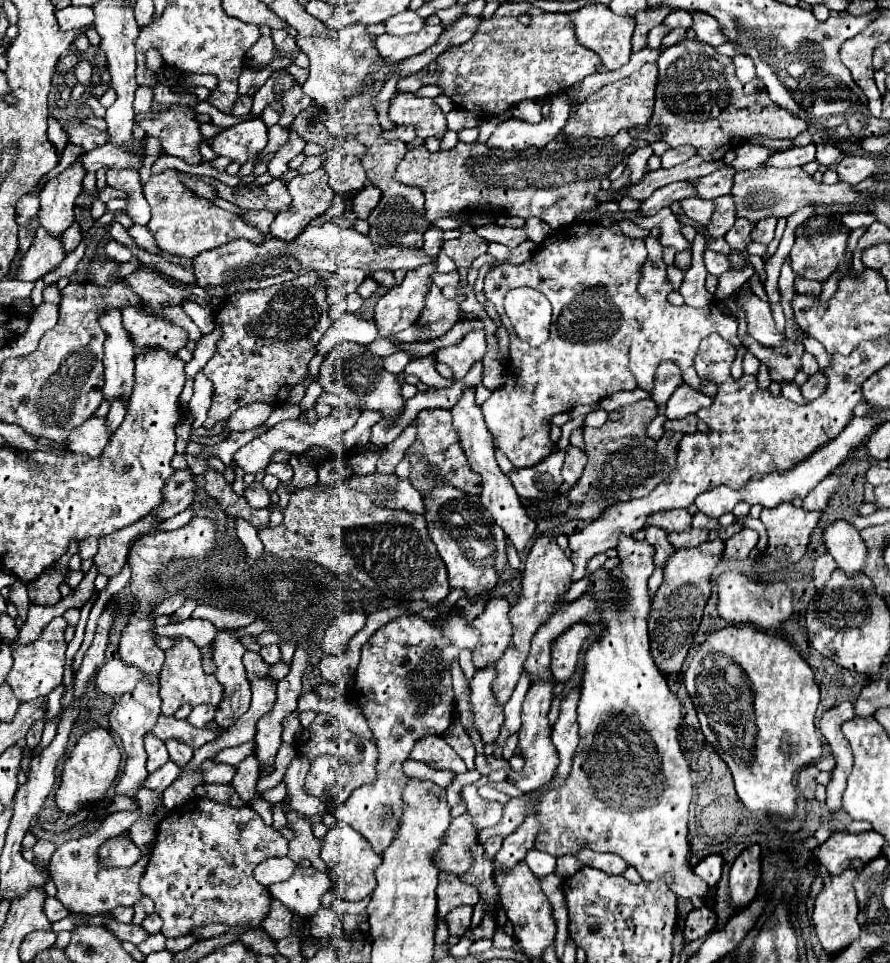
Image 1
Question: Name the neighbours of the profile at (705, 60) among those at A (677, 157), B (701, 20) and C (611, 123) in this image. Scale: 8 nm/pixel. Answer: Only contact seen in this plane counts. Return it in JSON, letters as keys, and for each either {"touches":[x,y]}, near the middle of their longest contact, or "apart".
{"A":{"touches":[686,144]},"B":{"touches":[705,42]},"C":{"touches":[654,98]}}

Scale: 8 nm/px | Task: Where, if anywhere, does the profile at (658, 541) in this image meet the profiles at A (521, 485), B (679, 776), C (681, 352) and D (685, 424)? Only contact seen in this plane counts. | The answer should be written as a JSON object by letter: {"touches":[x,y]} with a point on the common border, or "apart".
{"A":"apart","B":{"touches":[654,551]},"C":"apart","D":"apart"}

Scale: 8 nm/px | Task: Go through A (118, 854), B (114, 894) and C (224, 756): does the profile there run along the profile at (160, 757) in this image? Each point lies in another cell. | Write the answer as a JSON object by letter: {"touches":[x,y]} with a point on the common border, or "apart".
{"A":"apart","B":{"touches":[159,768]},"C":"apart"}

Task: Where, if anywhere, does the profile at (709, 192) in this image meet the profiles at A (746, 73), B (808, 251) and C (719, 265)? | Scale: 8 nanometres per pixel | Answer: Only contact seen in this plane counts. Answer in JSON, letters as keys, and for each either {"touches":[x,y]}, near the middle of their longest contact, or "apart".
{"A":"apart","B":"apart","C":"apart"}

